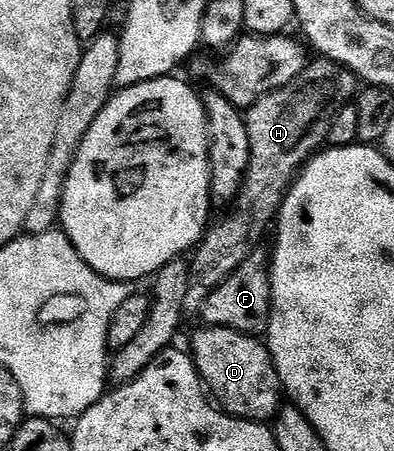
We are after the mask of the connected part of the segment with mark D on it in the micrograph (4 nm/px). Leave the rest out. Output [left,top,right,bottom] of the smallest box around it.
[189,326,285,421]

